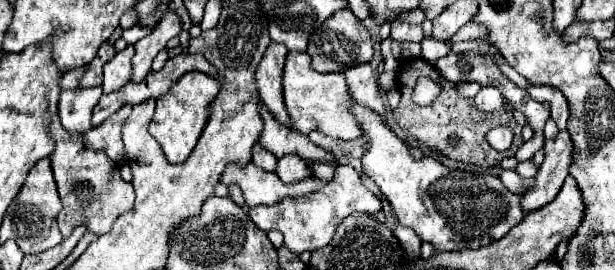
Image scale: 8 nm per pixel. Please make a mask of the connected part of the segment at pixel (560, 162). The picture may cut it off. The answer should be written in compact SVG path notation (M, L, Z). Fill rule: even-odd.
M561 130L557 138L545 140L545 160L537 172L537 184L521 198L525 212L543 208L561 190L573 162L573 140L567 130Z

